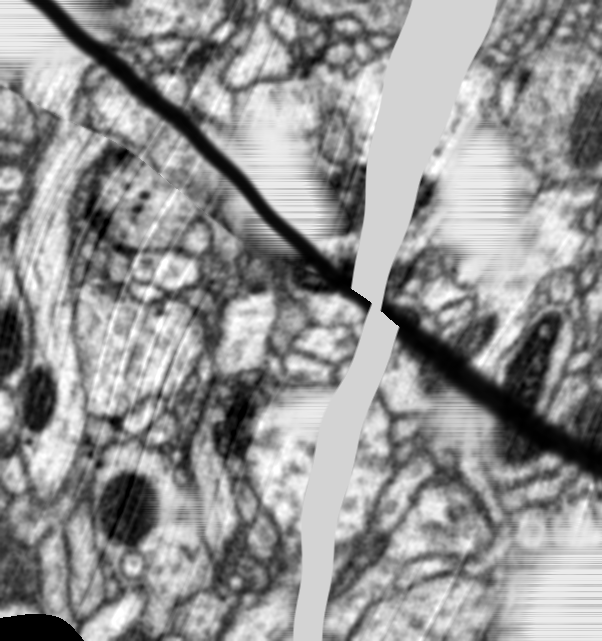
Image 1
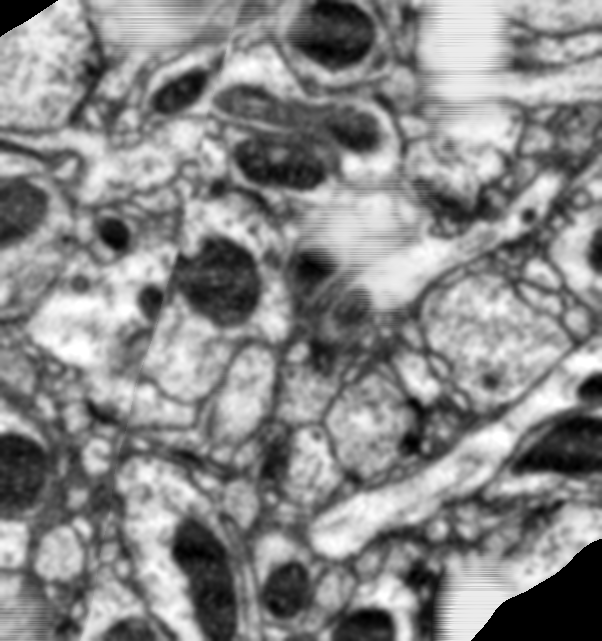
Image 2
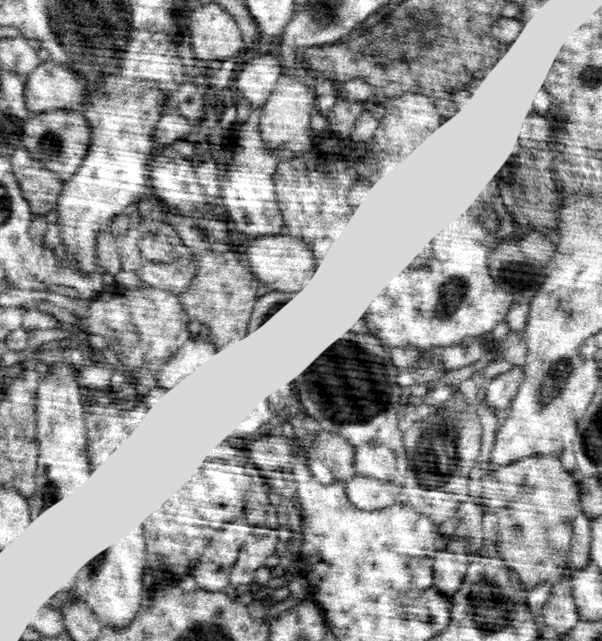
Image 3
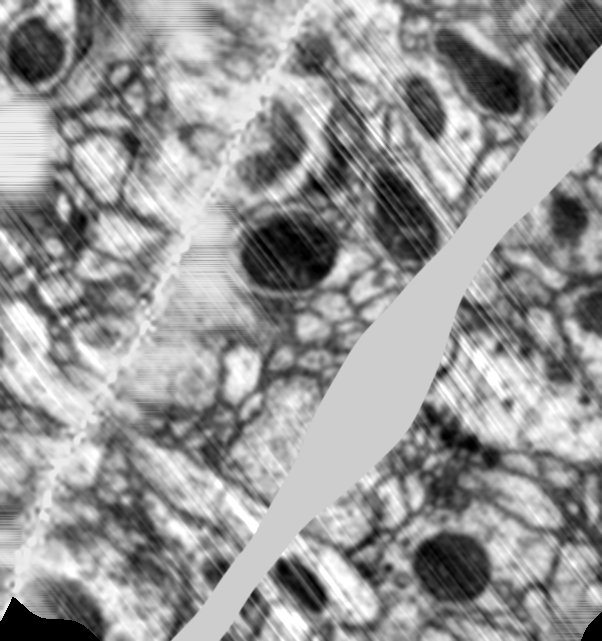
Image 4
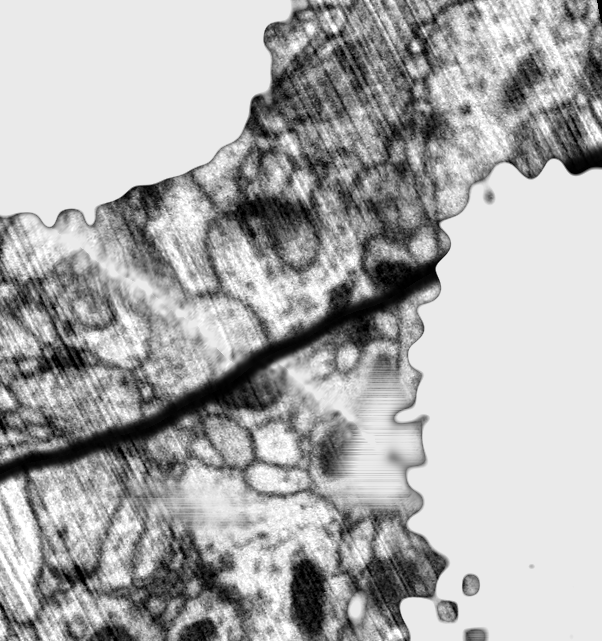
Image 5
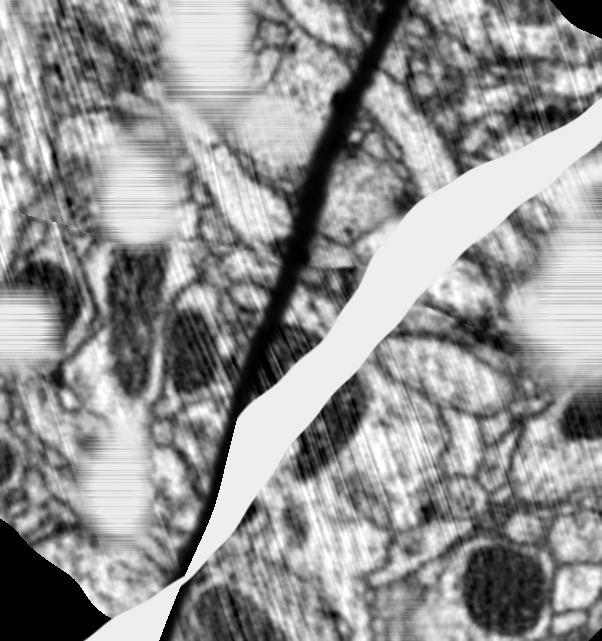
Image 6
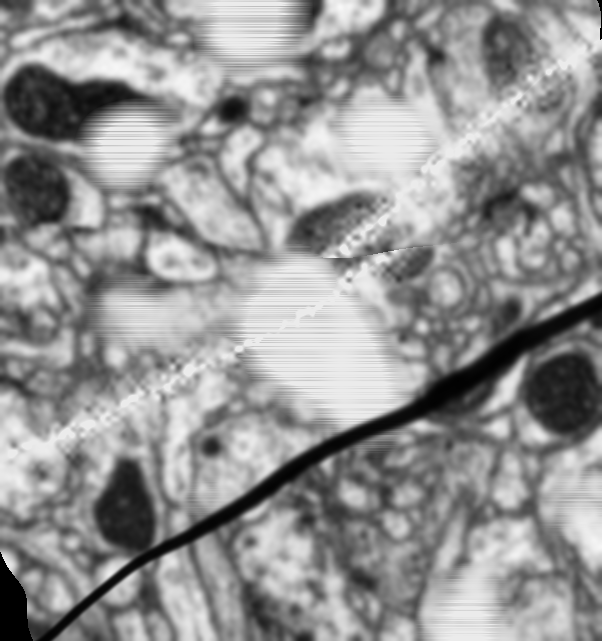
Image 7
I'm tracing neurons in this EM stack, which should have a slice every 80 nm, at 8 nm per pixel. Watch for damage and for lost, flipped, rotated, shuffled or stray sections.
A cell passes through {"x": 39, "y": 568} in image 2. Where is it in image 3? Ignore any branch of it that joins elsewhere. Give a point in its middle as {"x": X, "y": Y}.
{"x": 214, "y": 33}

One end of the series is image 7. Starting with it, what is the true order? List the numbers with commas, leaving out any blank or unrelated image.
7, 6, 2, 1, 4, 3, 5

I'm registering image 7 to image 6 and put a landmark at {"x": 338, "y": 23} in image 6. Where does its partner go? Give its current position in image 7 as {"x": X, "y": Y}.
{"x": 173, "y": 515}

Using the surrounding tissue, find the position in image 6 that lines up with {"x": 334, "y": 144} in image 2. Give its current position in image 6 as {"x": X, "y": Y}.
{"x": 154, "y": 288}

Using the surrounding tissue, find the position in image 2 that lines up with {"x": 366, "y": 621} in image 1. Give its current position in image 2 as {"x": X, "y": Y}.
{"x": 559, "y": 25}

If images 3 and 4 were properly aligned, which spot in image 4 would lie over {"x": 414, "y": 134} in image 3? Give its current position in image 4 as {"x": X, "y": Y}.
{"x": 192, "y": 61}

